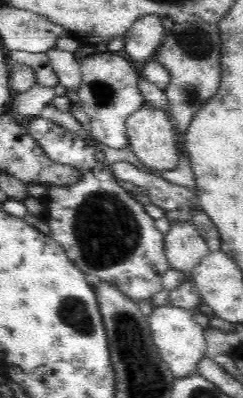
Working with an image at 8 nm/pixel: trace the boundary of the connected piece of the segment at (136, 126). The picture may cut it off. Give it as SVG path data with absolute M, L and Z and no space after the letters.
M144 106L129 115L125 125L128 147L145 166L155 171L177 168L176 131L165 111Z

